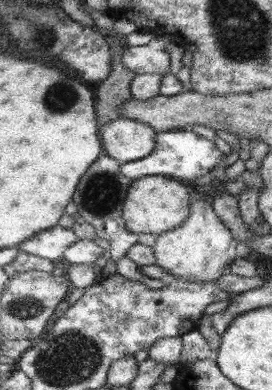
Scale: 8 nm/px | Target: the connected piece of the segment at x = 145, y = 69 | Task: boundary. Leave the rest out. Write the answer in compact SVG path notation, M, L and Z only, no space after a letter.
M149 45L130 46L124 51L121 62L136 75L145 73L169 74L171 71L169 53L161 51L161 49L153 49Z

